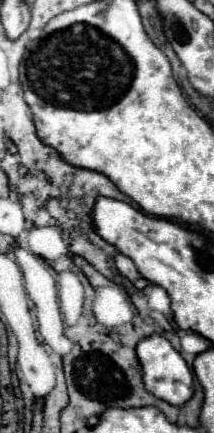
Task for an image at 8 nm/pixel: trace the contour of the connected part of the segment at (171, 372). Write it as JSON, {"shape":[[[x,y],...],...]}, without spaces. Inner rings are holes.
{"shape":[[[152,334],[150,338],[144,338],[138,346],[138,360],[142,362],[142,370],[144,370],[144,386],[146,390],[150,390],[150,394],[174,404],[174,406],[182,406],[184,402],[188,402],[192,398],[192,382],[194,376],[186,364],[186,360],[178,354],[178,350],[172,348],[172,344],[160,336],[160,334]]]}

